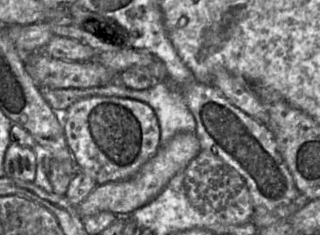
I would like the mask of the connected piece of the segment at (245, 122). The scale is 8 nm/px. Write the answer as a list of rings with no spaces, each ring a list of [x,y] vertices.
[[[170,80],[167,82],[181,93],[194,116],[195,134],[199,139],[201,151],[209,150],[241,175],[248,187],[254,208],[264,207],[273,211],[295,201],[300,191],[268,126],[234,106],[212,84],[190,82],[177,87]]]

